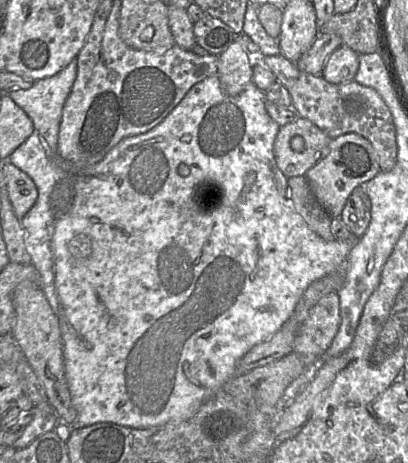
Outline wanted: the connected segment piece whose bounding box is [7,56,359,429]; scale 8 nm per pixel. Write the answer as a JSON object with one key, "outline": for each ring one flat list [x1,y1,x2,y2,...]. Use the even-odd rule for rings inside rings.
{"outline":[[76,56,76,57,75,57,75,58,74,58,74,59,72,59,72,61,71,61,71,62,70,62,70,63,69,63,69,64,68,64,68,65,67,65,67,66,66,66,66,67,65,67,65,68,63,68,63,69,62,69,62,70,61,70,61,71,60,71,60,72,58,72,58,73,57,73,57,74,55,74,55,75,53,75,53,76,51,76,51,77,47,77,47,78,44,78,44,79,41,79,41,80,36,80,36,81,35,81,35,82,34,82,34,84,33,84,33,85,32,85,32,86,31,86,31,87,30,87,30,88,28,88,28,89,20,89,20,88,12,88,12,89,11,89,11,90,10,90,10,91,9,91,9,92,7,92,7,93,9,93,9,96,10,96,10,98,11,98,11,99,12,99,12,100,13,100,13,101,14,101,14,102,15,102,15,104,16,104,16,105,18,105,18,106,19,106,19,107,20,107,20,108,21,108,21,109,22,109,22,110,23,110,23,111,24,111,24,112,25,112,25,113,26,113,26,114,27,114,27,115,28,115,28,117,29,117,29,118,30,118,30,119,31,119,31,121,32,121,32,123,33,123,33,126,34,126,34,130,33,130,33,132,32,132,32,134,31,134,31,135,30,135,30,136,29,136,29,137,28,137,28,138,27,138,27,139,26,139,26,140,25,140,25,141,24,141,24,142,23,142,23,143,22,143,22,144,21,144,21,145,19,145,19,146,18,146,18,147,17,147,17,148,16,148,16,149,15,149,15,150,14,150,14,151,13,151,13,152,12,152,12,153,11,153,11,154,10,154,10,156,9,156,9,157,8,157,8,161,9,161,9,162,10,162,10,163,12,163,12,164,13,164,13,165,15,165,15,166,16,166,16,167,17,167,17,168,19,168,19,169,20,169,20,170,22,170,22,171,23,171,23,172,25,172,25,173,26,173,26,174,27,174,27,175,28,175,28,176,29,176,29,177,30,177,30,178,31,178,31,179,32,179,32,180,33,180,33,181,34,181,34,183,35,183,35,185,36,185,36,187,37,187,37,190,38,190,38,197,37,197,37,200,36,200,36,202,35,202,35,204,34,204,34,205,33,205,33,207,32,207,32,208,31,208,31,209,30,209,30,211,29,211,29,212,28,212,28,213,27,213,27,214,26,214,26,215,25,215,25,216,24,216,24,217,23,217,23,218,22,218,22,219,21,219,21,224,22,224,22,227,23,227,23,228,24,228,24,231,25,231,25,246,26,246,26,249,27,249,27,252,28,252,28,253,29,253,29,255,30,255,30,256,31,256,31,259,32,259,32,264,33,264,33,265,34,265,34,266,35,266,35,268,36,268,36,269,37,269,37,271,38,271,38,272,39,272,39,274,40,274,40,286,41,286,41,288,42,288,42,290,43,290,43,292,44,292,44,295,45,295,45,297,46,297,46,299,47,299,47,301,48,301,48,303,49,303,49,305,50,305,50,307,51,307,51,309,52,309,52,311,53,311,53,312,54,312,54,313,55,313,55,315,56,315,56,316,57,316,57,318,58,318,58,321,59,321,59,326,60,326,60,330,61,330,61,335,62,335,62,343,63,343,63,357,64,357,64,369,65,369,65,376,66,376,66,379,67,379,67,383,68,383,68,387,69,387,69,391,70,391,70,395,71,395,71,400,72,400,72,404,73,404,73,406,74,406,74,408,75,408,75,410,76,410,76,412,77,412,77,418,76,418,76,421,75,421,75,423,74,423,74,424,73,424,73,425,68,425,68,426,71,426,71,428,72,428,72,429,78,429,78,428,83,428,83,427,85,427,85,426,89,426,89,425,93,425,93,424,96,424,96,423,103,423,103,422,107,422,107,423,114,423,114,424,118,424,118,425,122,425,122,426,126,426,126,427,130,427,130,428,148,428,148,427,153,427,153,426,159,426,159,425,163,425,163,424,166,424,166,423,169,423,169,422,172,422,172,421,177,421,177,420,183,420,183,419,188,419,188,418,190,418,190,417,192,417,192,416,193,416,193,415,194,415,194,414,195,414,195,413,196,413,196,412,197,412,197,411,198,411,198,410,199,410,199,408,200,408,200,407,201,407,201,406,202,406,202,405,203,405,203,404,204,404,204,403,205,403,205,402,206,402,206,401,207,401,207,400,208,400,208,399,210,399,210,398,211,398,211,397,212,397,212,396,213,396,213,395,214,395,214,394,216,394,216,393,217,393,217,392,218,392,218,391,219,391,219,390,220,390,220,389,221,389,221,388,222,388,222,387,223,387,223,386,224,386,224,385,225,385,225,384,226,384,226,383,228,383,228,382,229,382,229,381,230,381,230,380,232,380,232,379,234,379,234,378,235,378,235,377,236,377,236,376,238,376,238,373,237,373,237,364,238,364,238,362,239,362,239,361,240,361,240,360,241,360,241,358,242,358,242,357,243,357,243,356,244,356,244,355,245,355,245,354,246,354,246,353,247,353,247,352,248,352,248,351,249,351,249,350,250,350,250,349,251,349,251,348,252,348,252,347,254,347,254,346,255,346,255,345,257,345,257,344,259,344,259,343,261,343,261,342,262,342,262,341,264,341,264,340,266,340,266,339,268,339,268,338,269,338,269,337,271,337,271,336,272,336,272,335,273,335,273,334,274,334,274,333,276,333,276,332,277,332,277,331,278,331,278,330,279,330,279,329,280,329,280,328,281,328,281,326,282,326,282,325,283,325,283,324,284,324,284,322,285,322,285,321,286,321,286,320,287,320,287,319,288,319,288,318,289,318,289,316,290,316,290,315,291,315,291,313,292,313,292,312,293,312,293,310,294,310,294,307,295,307,295,306,296,306,296,304,297,304,297,302,298,302,298,300,299,300,299,299,300,299,300,297,301,297,301,296,302,296,302,294,303,294,303,292,304,292,304,291,305,291,305,289,306,289,306,288,307,288,307,287,308,287,308,286,309,286,309,285,310,285,310,284,311,284,311,283,312,283,312,282,314,282,314,281,315,281,315,280,317,280,317,279,319,279,319,278,321,278,321,277,323,277,323,276,325,276,325,275,327,275,327,274,329,274,329,273,331,273,331,272,332,272,332,271,334,271,334,270,335,270,335,269,336,269,336,268,337,268,337,267,339,267,339,266,340,266,340,265,341,265,341,264,342,264,342,263,344,263,344,262,346,262,346,260,347,260,347,258,348,258,348,254,349,254,349,253,350,253,350,250,351,250,351,248,352,248,352,247,353,247,353,245,354,245,354,244,355,244,355,242,356,242,356,241,357,241,357,240,358,240,358,239,359,239,359,238,352,238,352,240,337,240,337,239,335,239,335,240,333,240,333,241,326,241,326,240,324,240,324,239,322,239,322,238,321,238,321,237,320,237,320,236,318,236,318,235,317,235,317,234,316,234,316,233,314,233,314,232,313,232,313,231,312,231,312,230,311,230,311,229,310,229,310,228,308,228,308,226,307,226,307,225,306,225,306,224,305,224,305,222,304,222,304,220,303,220,303,218,302,218,302,217,301,217,301,216,300,216,300,215,299,215,299,214,298,214,298,213,297,213,297,212,296,212,296,211,295,211,295,209,294,209,294,207,293,207,293,204,292,204,292,201,291,201,291,199,290,199,290,197,289,197,289,193,288,193,288,189,287,189,287,179,288,179,288,178,286,178,286,177,285,177,285,176,284,176,284,175,283,175,283,174,282,174,282,172,281,172,281,171,280,171,280,169,279,169,279,168,278,168,278,166,277,166,277,164,276,164,276,160,275,160,275,156,274,156,274,141,275,141,275,138,276,138,276,135,277,135,277,133,278,133,278,131,279,131,279,128,280,128,280,126,279,126,279,125,278,125,278,124,277,124,277,123,276,123,276,122,275,122,275,121,274,121,274,120,273,120,273,119,272,119,272,118,271,118,271,117,270,117,270,115,269,115,269,114,268,114,268,112,267,112,267,110,266,110,266,107,265,107,265,102,266,102,266,98,265,98,265,94,264,94,264,92,263,92,263,91,261,91,261,90,260,90,260,89,259,89,259,88,257,88,257,86,256,86,256,85,255,85,255,84,254,84,254,83,253,83,253,82,251,82,251,83,249,83,249,84,248,84,248,85,247,85,247,86,246,86,246,87,245,87,245,88,244,88,244,89,243,89,243,91,242,91,242,92,241,92,241,93,240,93,240,94,238,94,238,95,237,95,237,96,229,96,229,95,227,95,227,94,226,94,226,93,225,93,225,92,224,92,224,91,223,91,223,89,222,89,222,88,221,88,221,85,220,85,220,80,219,80,219,78,218,78,218,76,217,76,217,75,213,75,213,76,210,76,210,77,207,77,207,78,206,78,206,79,204,79,204,80,203,80,203,81,201,81,201,82,199,82,199,83,197,83,197,84,195,84,195,85,194,85,194,86,193,86,193,87,192,87,192,88,191,88,191,89,190,89,190,90,189,90,189,91,188,91,188,92,187,92,187,93,186,93,186,95,185,95,185,96,184,96,184,98,183,98,183,99,182,99,182,100,181,100,181,101,180,101,180,102,179,102,179,104,178,104,178,105,177,105,177,106,176,106,176,107,175,107,175,108,174,108,174,109,173,109,173,110,172,110,172,111,171,111,171,112,170,112,170,113,169,113,169,114,168,114,168,116,167,116,167,117,166,117,166,118,165,118,165,119,164,119,164,120,163,120,163,121,162,121,162,122,161,122,161,123,159,123,159,124,158,124,158,125,157,125,157,126,155,126,155,127,154,127,154,128,152,128,152,129,151,129,151,130,150,130,150,131,148,131,148,132,146,132,146,133,143,133,143,134,139,134,139,135,135,135,135,136,130,136,130,137,127,137,127,138,125,138,125,139,123,139,123,140,122,140,122,141,121,141,121,142,120,142,120,143,119,143,119,144,117,144,117,145,116,145,116,146,115,146,115,147,114,147,114,148,113,148,113,149,111,149,111,150,110,150,110,151,109,151,109,152,108,152,108,153,107,153,107,155,106,155,106,156,105,156,105,157,104,157,104,158,103,158,103,159,102,159,102,160,101,160,101,161,100,161,100,162,98,162,98,163,96,163,96,164,93,164,93,165,84,165,84,164,80,164,80,163,74,163,74,162,71,162,71,161,68,161,68,160,66,160,66,159,64,159,64,158,62,158,62,157,61,157,61,156,60,156,60,155,59,155,59,154,58,154,58,151,57,151,57,145,58,145,58,132,59,132,59,124,60,124,60,119,61,119,61,114,62,114,62,110,63,110,63,107,64,107,64,104,65,104,65,102,66,102,66,100,67,100,67,98,68,98,68,96,69,96,69,94,70,94,70,92,71,92,71,89,72,89,72,86,73,86,73,83,74,83,74,81,75,81,75,79,76,79,76,76,77,76,77,56]]}

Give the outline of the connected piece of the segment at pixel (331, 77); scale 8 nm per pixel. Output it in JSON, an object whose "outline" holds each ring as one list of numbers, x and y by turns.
{"outline":[[341,45,327,59,321,75,332,84,344,84,354,80,359,68,359,54]]}

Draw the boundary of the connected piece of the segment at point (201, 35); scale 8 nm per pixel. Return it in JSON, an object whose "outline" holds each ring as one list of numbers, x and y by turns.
{"outline":[[209,14,193,23,193,32,196,44,216,56,226,51,237,36,228,25]]}

